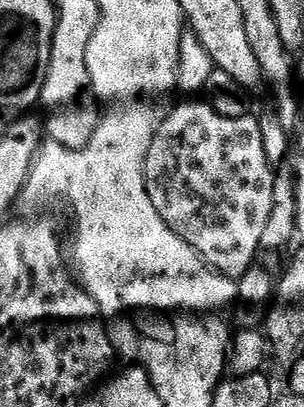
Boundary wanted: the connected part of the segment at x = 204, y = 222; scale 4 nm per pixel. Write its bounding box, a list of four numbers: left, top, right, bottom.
[144,100,276,280]

